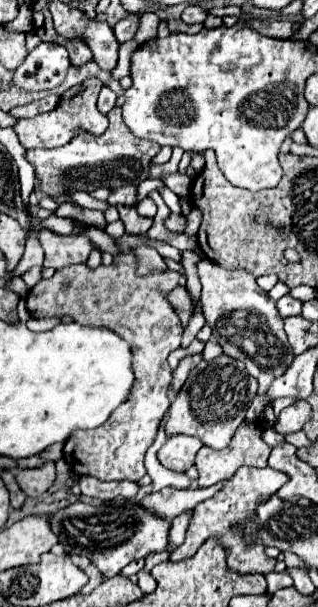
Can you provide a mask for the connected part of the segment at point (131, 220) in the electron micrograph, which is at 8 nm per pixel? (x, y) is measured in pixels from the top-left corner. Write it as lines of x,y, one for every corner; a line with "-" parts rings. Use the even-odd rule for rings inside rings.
120,205
118,211
120,211
120,219
122,219
124,227
126,227
126,233
140,233
140,235
142,235
142,233
146,233
146,231
150,229
150,225
152,225
152,219
138,215
138,211
136,211
134,205
132,205
132,207

